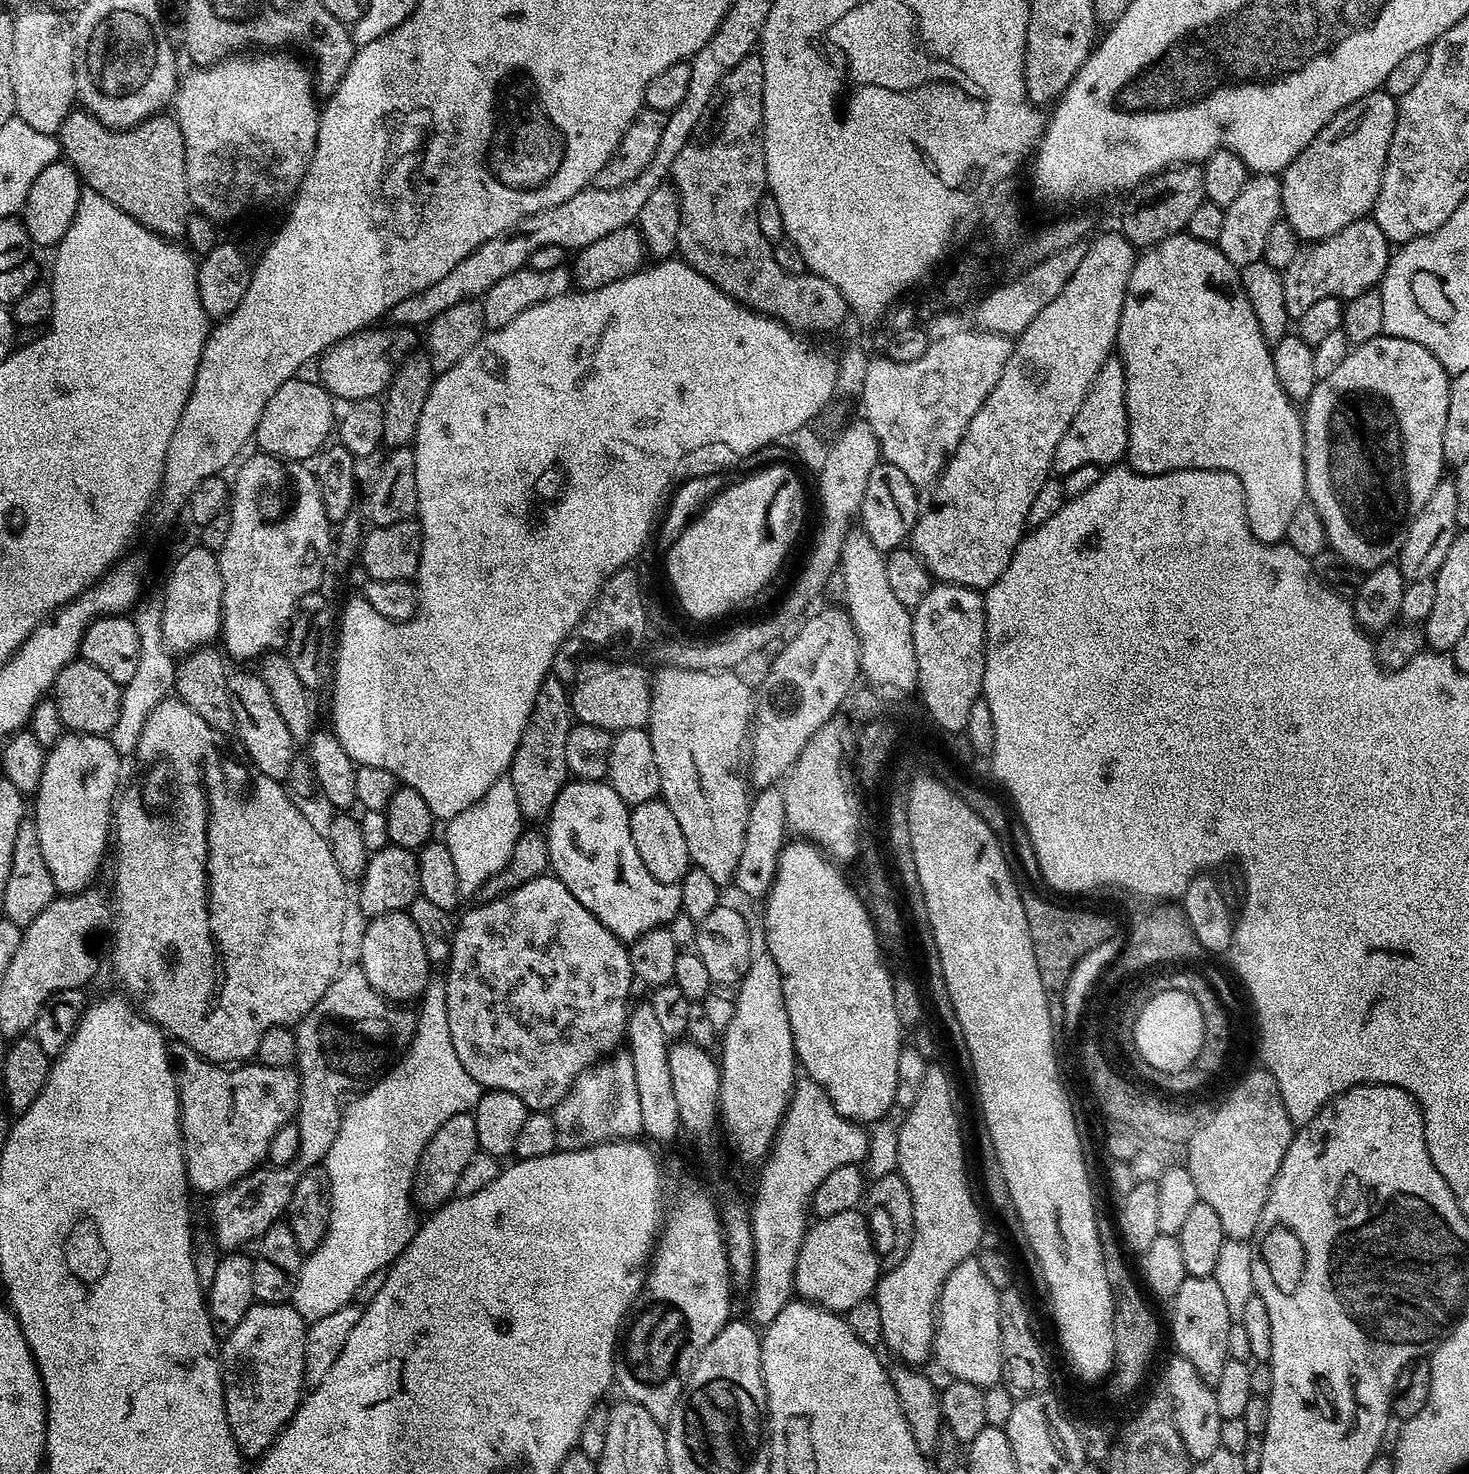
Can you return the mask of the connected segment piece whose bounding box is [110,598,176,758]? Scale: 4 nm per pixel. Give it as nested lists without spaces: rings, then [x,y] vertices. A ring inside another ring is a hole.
[[[141,599],[135,605],[130,619],[138,630],[140,639],[140,653],[138,654],[138,666],[134,673],[134,678],[122,686],[120,693],[120,713],[118,722],[112,727],[110,739],[114,750],[122,758],[131,757],[136,751],[136,742],[142,732],[142,725],[146,720],[146,714],[158,702],[169,699],[170,693],[176,686],[176,664],[174,663],[173,653],[164,644],[162,634],[162,606],[160,600]],[[173,659],[173,660],[172,660]]]

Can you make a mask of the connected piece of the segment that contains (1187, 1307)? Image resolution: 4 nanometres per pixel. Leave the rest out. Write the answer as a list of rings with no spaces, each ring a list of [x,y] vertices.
[[[1188,1276],[1182,1286],[1178,1286],[1178,1294],[1172,1296],[1170,1307],[1175,1351],[1193,1364],[1205,1382],[1214,1386],[1218,1378],[1222,1378],[1222,1366],[1230,1359],[1226,1338],[1230,1338],[1230,1326],[1234,1322],[1230,1310],[1226,1310],[1222,1289],[1211,1276]]]

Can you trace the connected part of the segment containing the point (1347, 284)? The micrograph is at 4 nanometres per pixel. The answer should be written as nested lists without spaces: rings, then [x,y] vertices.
[[[1371,218],[1350,222],[1350,226],[1325,240],[1305,243],[1294,254],[1294,262],[1282,272],[1289,317],[1300,317],[1318,298],[1333,296],[1347,302],[1368,288],[1376,288],[1384,278],[1389,255],[1390,241]]]

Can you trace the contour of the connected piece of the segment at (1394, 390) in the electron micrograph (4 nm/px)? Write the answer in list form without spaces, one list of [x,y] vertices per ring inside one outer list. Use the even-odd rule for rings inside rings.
[[[1381,334],[1378,338],[1370,338],[1370,342],[1355,345],[1349,351],[1346,362],[1341,362],[1326,378],[1317,380],[1310,398],[1303,405],[1302,419],[1304,421],[1304,490],[1307,503],[1318,510],[1318,518],[1322,518],[1322,526],[1326,530],[1326,544],[1335,552],[1349,568],[1367,574],[1378,566],[1397,559],[1402,542],[1406,538],[1412,520],[1426,506],[1434,486],[1445,479],[1446,461],[1442,450],[1442,434],[1446,434],[1446,410],[1450,410],[1450,377],[1448,372],[1426,350],[1426,346],[1418,346],[1418,342],[1410,342],[1406,338],[1394,338]]]

